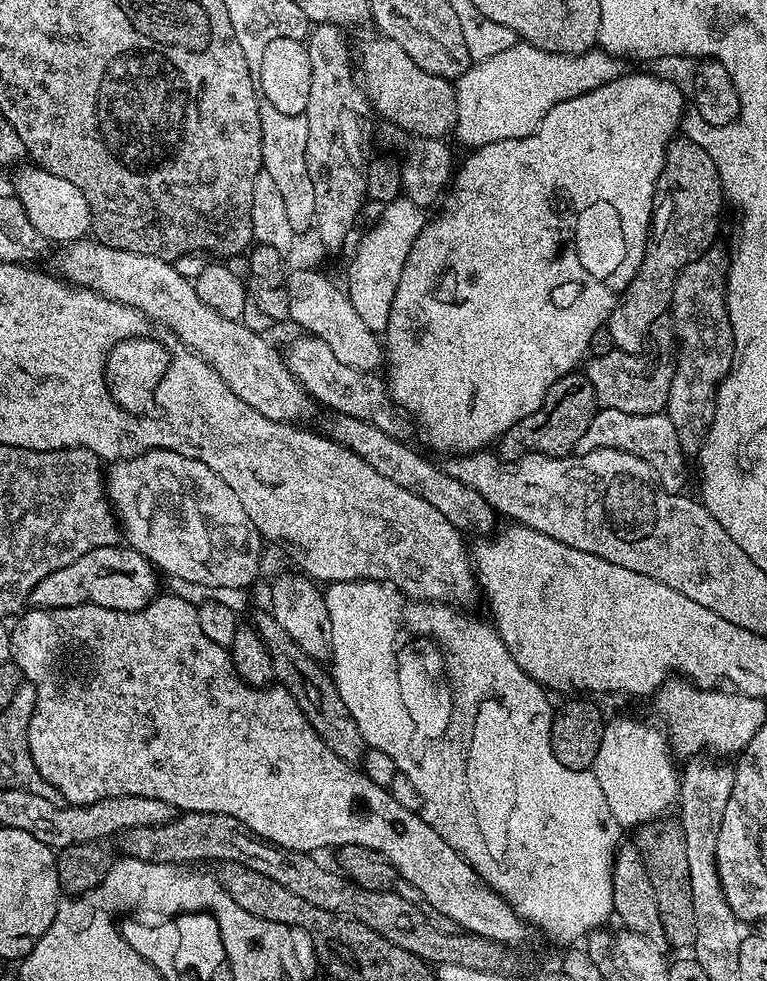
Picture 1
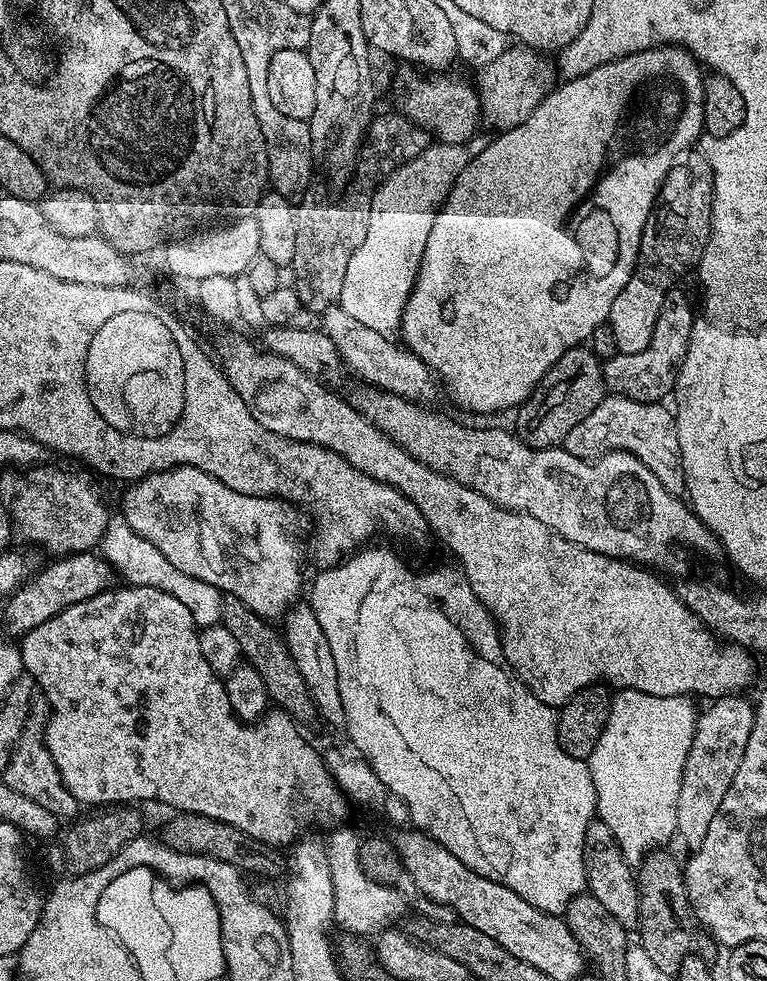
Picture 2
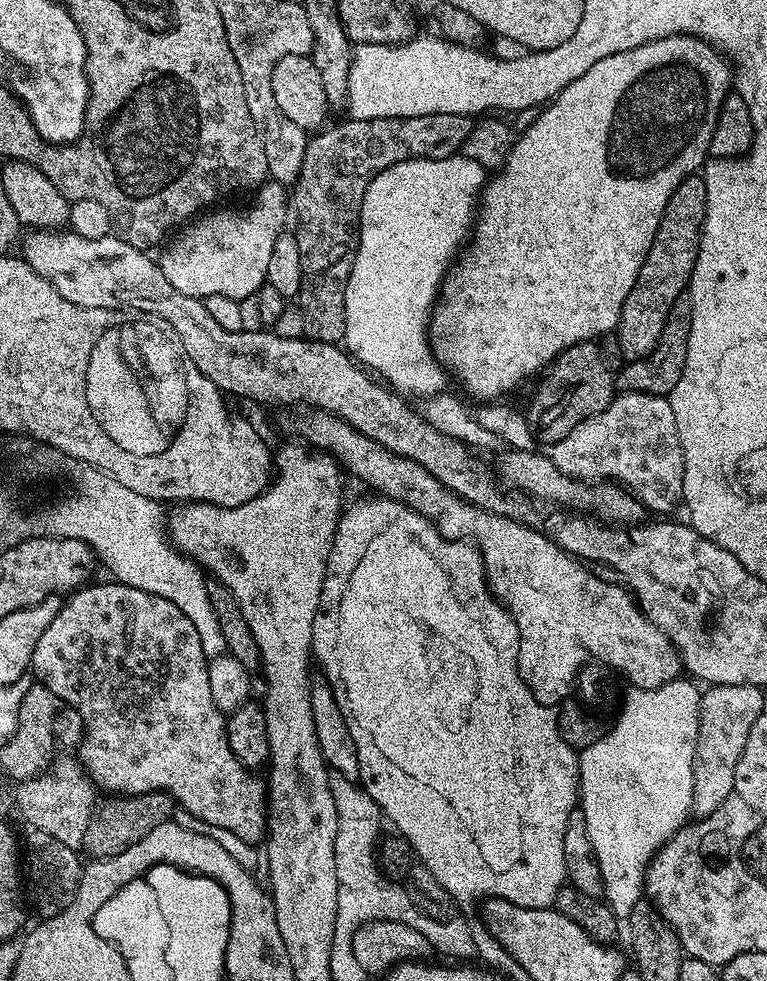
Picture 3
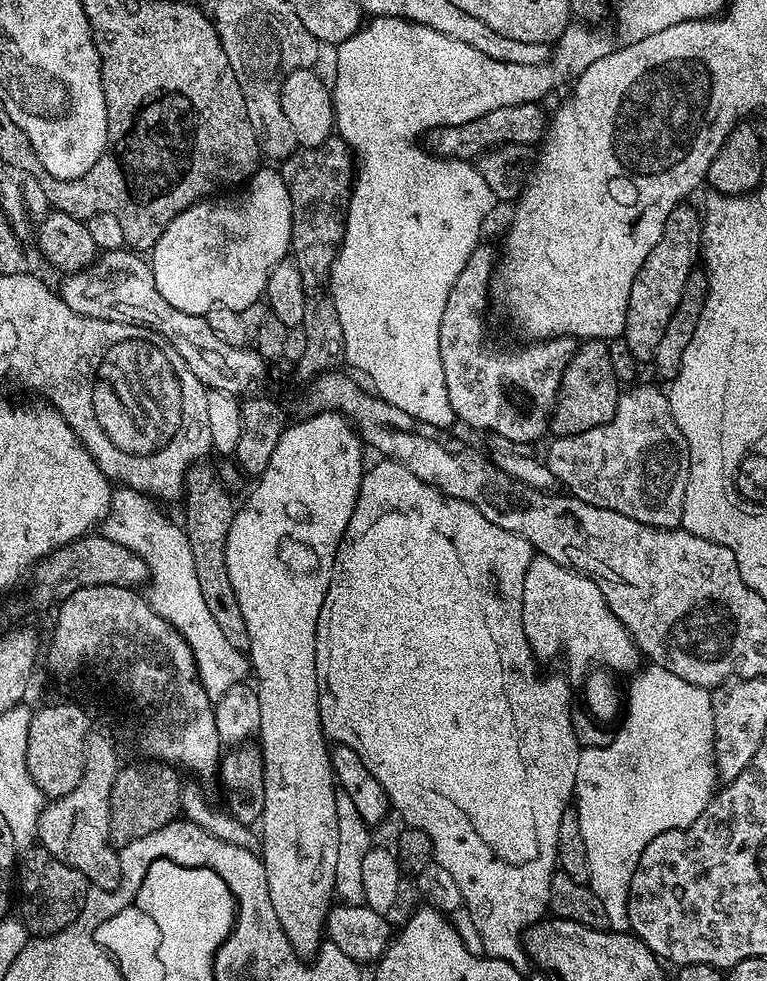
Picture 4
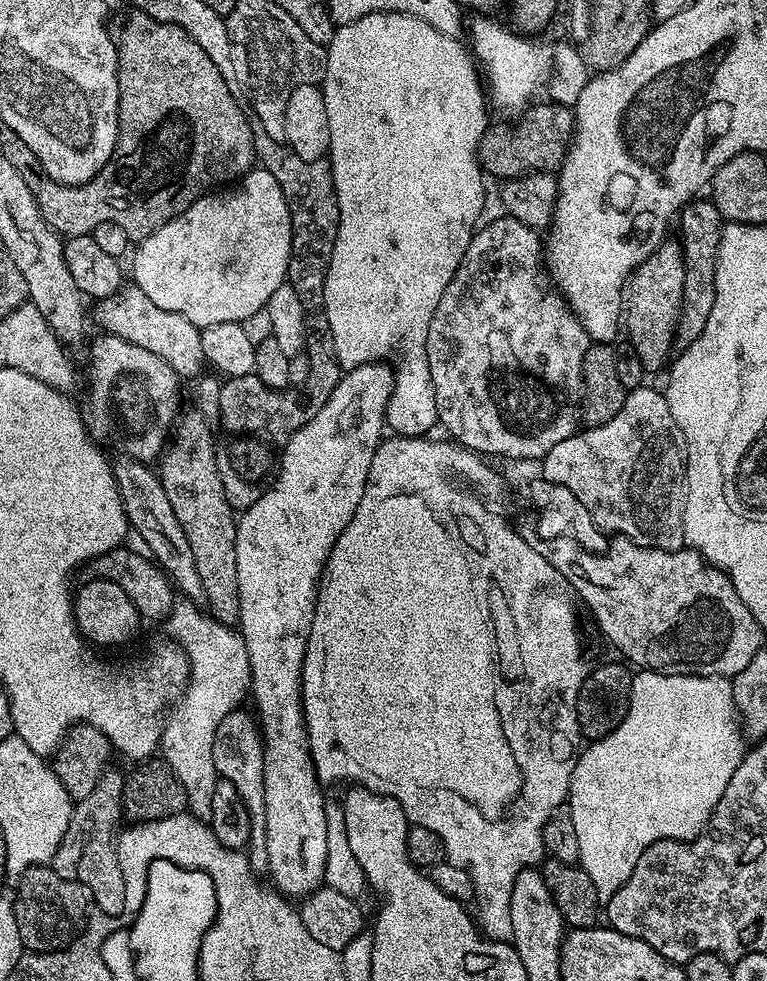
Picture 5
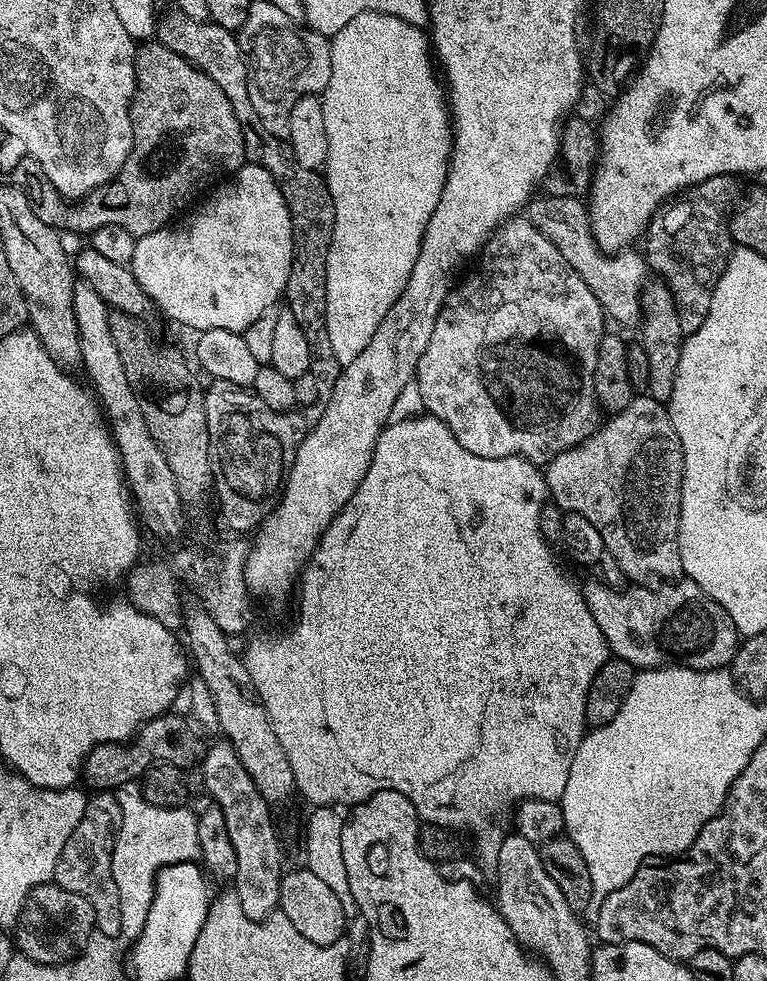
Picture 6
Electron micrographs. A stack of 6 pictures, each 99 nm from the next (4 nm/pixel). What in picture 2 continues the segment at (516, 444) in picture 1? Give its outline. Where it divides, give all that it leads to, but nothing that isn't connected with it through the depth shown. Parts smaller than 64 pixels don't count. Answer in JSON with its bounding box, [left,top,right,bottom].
[515,346,606,448]

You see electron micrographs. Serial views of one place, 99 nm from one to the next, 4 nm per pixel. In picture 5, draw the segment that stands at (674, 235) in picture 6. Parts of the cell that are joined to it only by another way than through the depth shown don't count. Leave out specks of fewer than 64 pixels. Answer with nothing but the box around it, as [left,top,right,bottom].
[676,198,722,353]

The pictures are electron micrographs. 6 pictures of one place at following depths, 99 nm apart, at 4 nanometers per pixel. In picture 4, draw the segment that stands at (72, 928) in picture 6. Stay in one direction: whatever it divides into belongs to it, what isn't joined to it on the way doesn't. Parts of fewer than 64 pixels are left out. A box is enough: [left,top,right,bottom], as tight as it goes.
[18,846,89,937]

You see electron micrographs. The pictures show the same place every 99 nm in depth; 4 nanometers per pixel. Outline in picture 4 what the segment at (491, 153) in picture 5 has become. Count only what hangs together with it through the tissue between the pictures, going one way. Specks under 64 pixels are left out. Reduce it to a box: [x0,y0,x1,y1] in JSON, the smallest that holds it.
[426,103,550,162]

